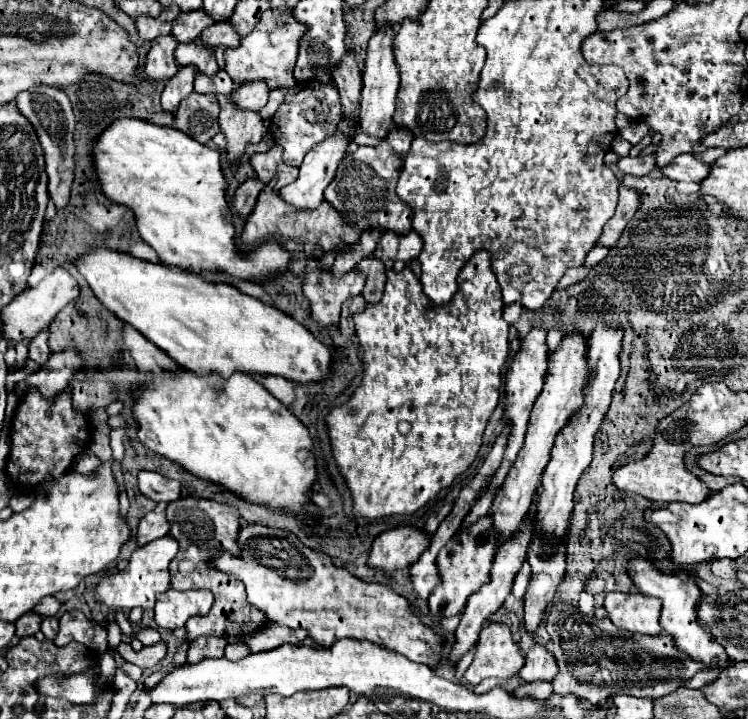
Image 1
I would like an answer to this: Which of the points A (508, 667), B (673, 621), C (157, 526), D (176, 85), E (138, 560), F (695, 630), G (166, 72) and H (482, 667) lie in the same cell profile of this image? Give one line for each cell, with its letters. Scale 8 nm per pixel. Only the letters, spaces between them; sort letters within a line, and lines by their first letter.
A H
B F
C
D
E
G

